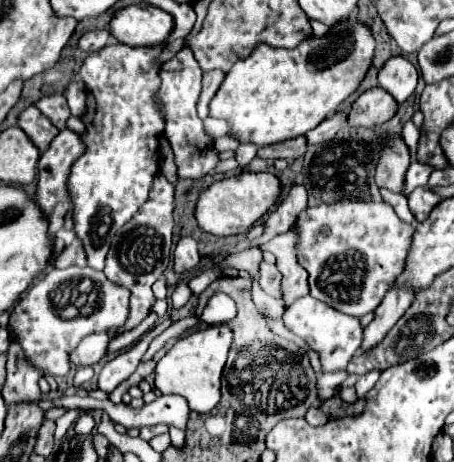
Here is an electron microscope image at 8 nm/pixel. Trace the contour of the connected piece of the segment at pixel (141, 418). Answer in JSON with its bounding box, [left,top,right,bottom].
[53,395,189,430]

